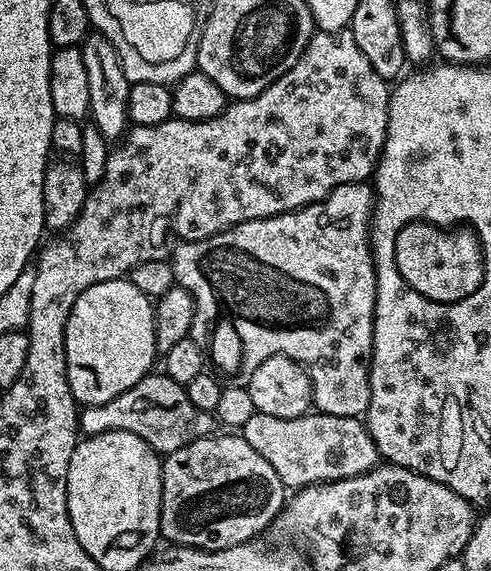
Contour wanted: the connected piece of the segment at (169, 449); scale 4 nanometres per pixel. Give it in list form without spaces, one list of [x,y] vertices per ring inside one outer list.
[[[161,371],[150,372],[149,376],[139,379],[135,387],[123,391],[123,395],[115,395],[115,399],[107,403],[84,406],[79,413],[79,429],[82,434],[106,433],[111,429],[131,431],[131,435],[139,435],[139,439],[143,439],[161,455],[174,453],[187,443],[198,441],[200,437],[210,436],[214,432],[213,425],[215,426],[214,414],[208,409],[195,407],[195,403],[191,403],[187,395],[185,386],[175,383],[175,379],[165,376]]]

